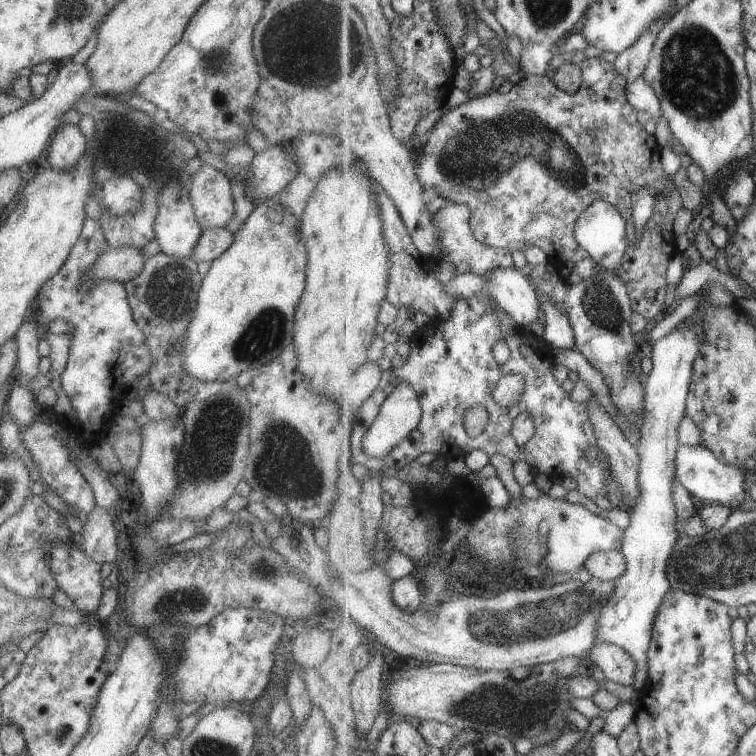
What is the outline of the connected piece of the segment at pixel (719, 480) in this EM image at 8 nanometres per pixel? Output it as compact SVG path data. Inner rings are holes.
M680 445L676 456L676 476L689 489L689 492L703 502L719 503L737 508L743 500L748 480L741 467L734 467L721 462L715 453L705 445Z

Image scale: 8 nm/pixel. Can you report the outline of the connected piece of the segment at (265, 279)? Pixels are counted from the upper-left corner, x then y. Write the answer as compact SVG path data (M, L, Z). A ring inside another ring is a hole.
M279 194L261 200L236 230L229 248L211 265L198 290L196 309L182 337L182 367L200 381L229 381L240 372L256 369L292 348L295 306L304 289L306 250L300 238L299 219L279 201Z

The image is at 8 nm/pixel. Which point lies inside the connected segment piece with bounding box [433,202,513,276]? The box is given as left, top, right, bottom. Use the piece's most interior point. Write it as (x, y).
(460, 248)

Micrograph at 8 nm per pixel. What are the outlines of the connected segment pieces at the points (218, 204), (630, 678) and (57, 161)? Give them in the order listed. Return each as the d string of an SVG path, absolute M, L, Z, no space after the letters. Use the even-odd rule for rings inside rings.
M203 163L193 174L189 198L201 229L223 227L233 214L229 179L217 169Z
M601 643L592 648L589 657L606 678L617 684L634 686L637 661L621 646Z
M59 123L53 131L46 160L54 169L64 171L78 163L87 140L77 124Z

